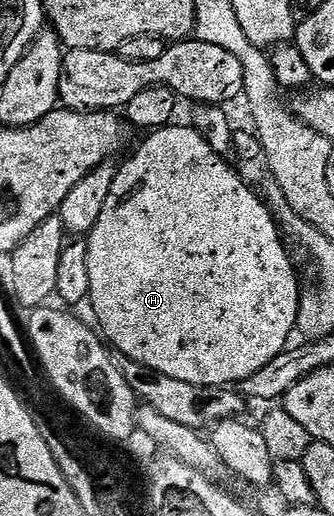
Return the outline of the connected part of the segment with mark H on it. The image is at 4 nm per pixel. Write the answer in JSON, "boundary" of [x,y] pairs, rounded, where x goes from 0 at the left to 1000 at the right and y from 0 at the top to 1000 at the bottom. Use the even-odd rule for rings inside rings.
{"boundary":[[[503,244],[497,248],[470,248],[449,258],[452,264],[380,312],[365,320],[353,320],[353,333],[338,345],[335,366],[326,368],[326,384],[314,388],[314,399],[305,401],[302,419],[290,424],[290,434],[278,438],[269,455],[257,459],[260,483],[266,484],[266,591],[284,603],[281,626],[290,630],[293,641],[314,653],[317,665],[335,676],[362,686],[374,686],[386,694],[398,694],[398,702],[410,702],[437,719],[479,721],[482,725],[506,725],[506,733],[530,733],[530,740],[566,740],[578,748],[614,748],[617,752],[665,752],[683,748],[725,746],[728,736],[746,733],[751,725],[769,725],[769,717],[781,717],[787,709],[805,709],[805,702],[817,702],[817,694],[829,694],[829,686],[841,686],[874,665],[871,647],[886,641],[892,624],[892,597],[901,576],[901,560],[895,562],[895,535],[883,529],[883,519],[871,514],[871,496],[859,490],[850,459],[841,455],[838,440],[829,436],[823,422],[814,419],[799,397],[790,393],[784,378],[772,370],[763,372],[749,355],[716,341],[707,328],[695,324],[683,312],[638,295],[635,283],[626,283],[620,264],[596,258],[584,248],[524,248],[527,244]]]}

